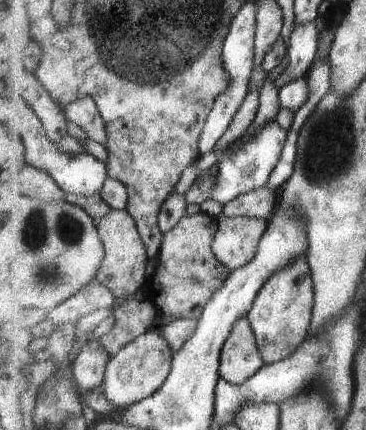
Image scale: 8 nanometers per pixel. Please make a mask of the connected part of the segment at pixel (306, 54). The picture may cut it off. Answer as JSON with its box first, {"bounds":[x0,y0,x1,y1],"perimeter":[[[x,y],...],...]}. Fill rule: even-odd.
{"bounds":[278,22,320,88],"perimeter":[[[317,22],[308,26],[298,26],[291,34],[290,64],[286,72],[278,78],[278,88],[285,88],[290,82],[306,79],[318,58],[320,48],[320,28]]]}

